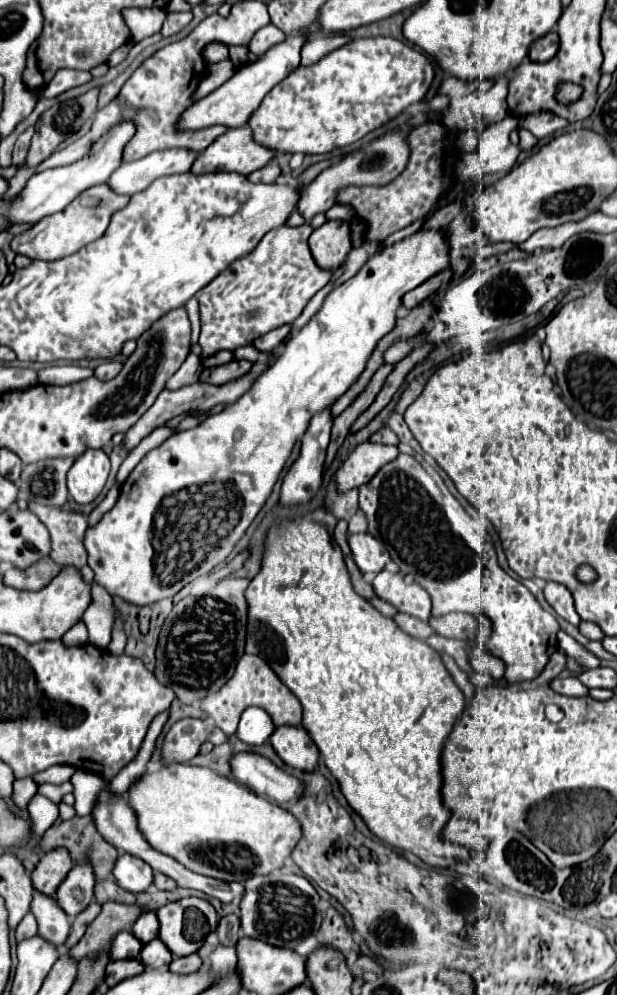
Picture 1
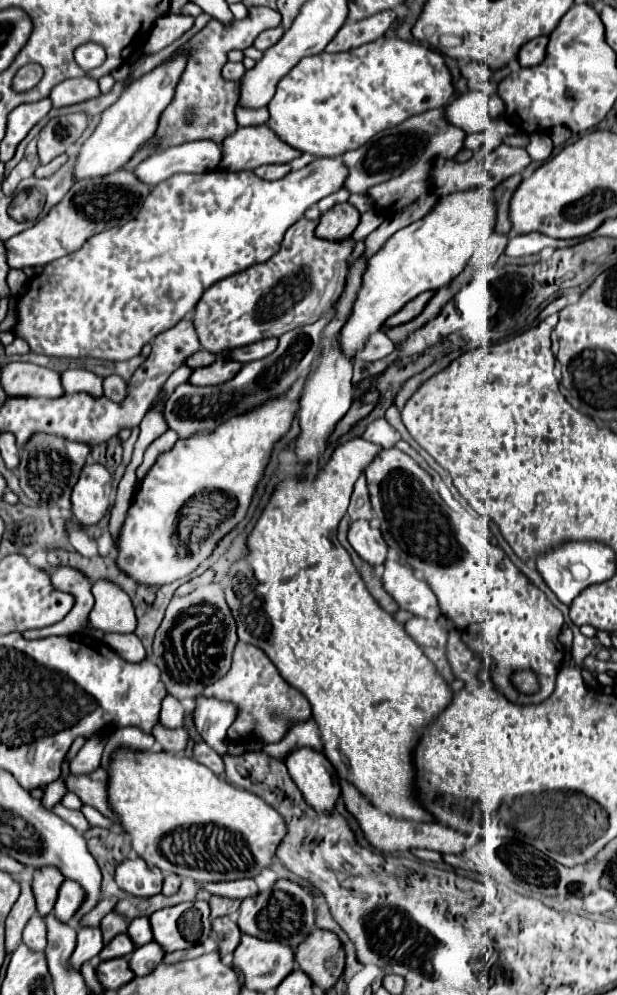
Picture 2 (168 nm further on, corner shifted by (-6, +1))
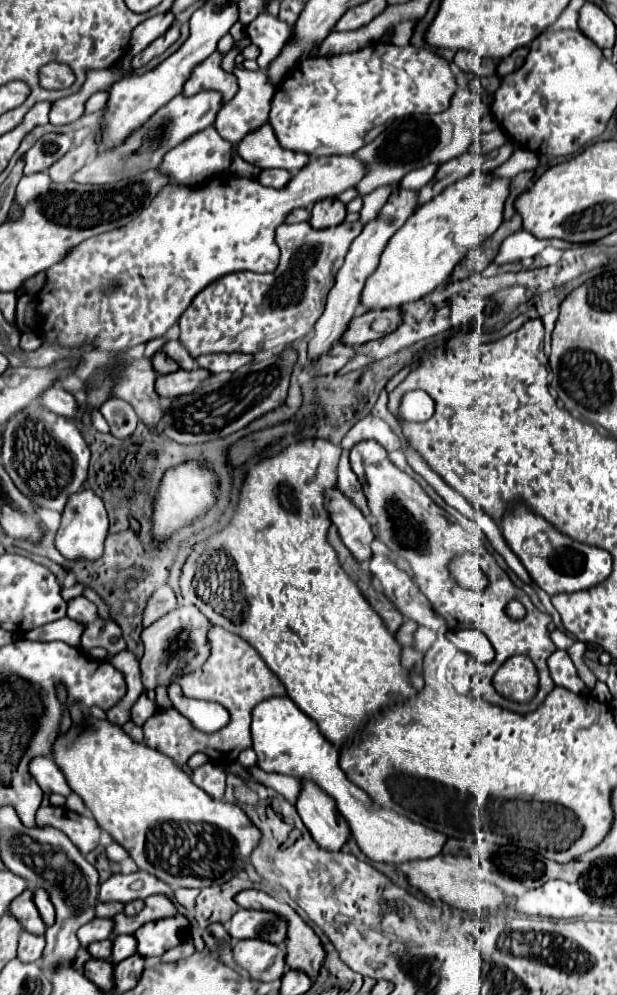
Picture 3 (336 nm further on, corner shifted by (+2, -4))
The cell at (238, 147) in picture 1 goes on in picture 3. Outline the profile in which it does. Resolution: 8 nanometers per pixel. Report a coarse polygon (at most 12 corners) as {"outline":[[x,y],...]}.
{"outline":[[270,124],[246,134],[234,152],[252,166],[296,174],[306,154],[280,148]]}

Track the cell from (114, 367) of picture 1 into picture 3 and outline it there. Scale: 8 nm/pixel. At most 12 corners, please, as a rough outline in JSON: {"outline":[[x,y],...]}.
{"outline":[[116,396],[100,406],[116,438],[128,438],[138,424],[134,408]]}

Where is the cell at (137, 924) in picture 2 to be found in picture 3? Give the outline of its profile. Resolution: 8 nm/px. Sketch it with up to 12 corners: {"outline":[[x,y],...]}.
{"outline":[[132,934],[114,938],[112,964],[136,952]]}

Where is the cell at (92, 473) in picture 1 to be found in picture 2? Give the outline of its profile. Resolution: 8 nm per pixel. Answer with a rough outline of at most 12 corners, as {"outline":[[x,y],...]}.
{"outline":[[86,465],[72,489],[78,525],[96,525],[110,507],[112,475]]}

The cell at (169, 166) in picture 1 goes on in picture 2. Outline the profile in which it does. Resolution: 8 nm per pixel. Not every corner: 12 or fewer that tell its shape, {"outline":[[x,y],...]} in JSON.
{"outline":[[210,139],[154,153],[136,167],[152,187],[176,173],[216,171],[222,147]]}

